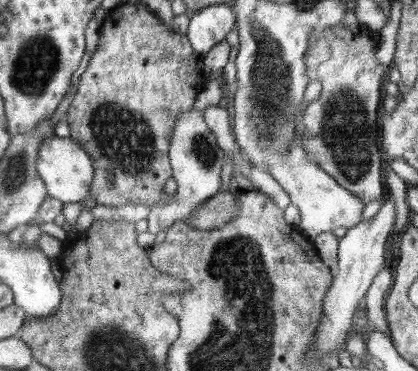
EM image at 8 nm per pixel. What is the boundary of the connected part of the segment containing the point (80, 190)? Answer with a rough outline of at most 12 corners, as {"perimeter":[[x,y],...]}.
{"perimeter":[[47,137],[39,177],[47,197],[79,203],[89,195],[89,153],[71,139]]}

